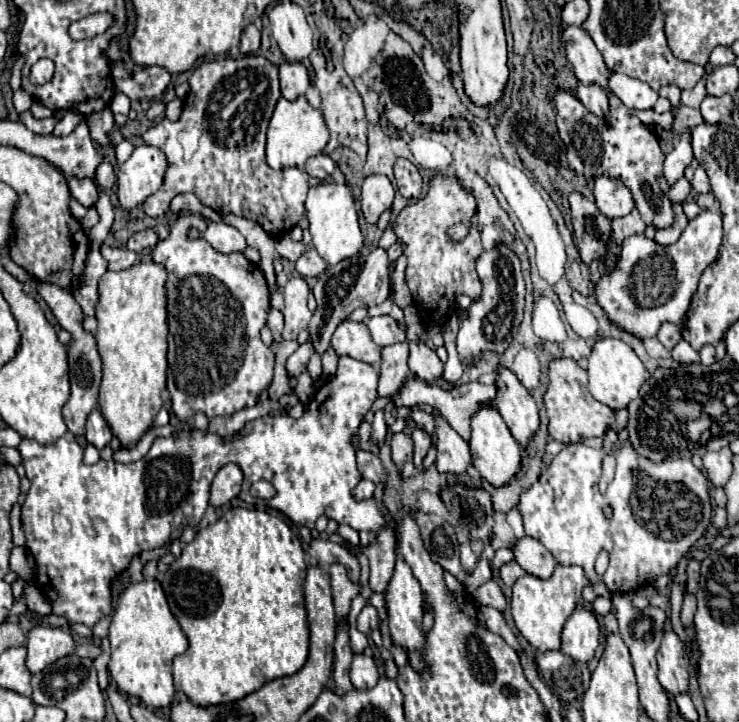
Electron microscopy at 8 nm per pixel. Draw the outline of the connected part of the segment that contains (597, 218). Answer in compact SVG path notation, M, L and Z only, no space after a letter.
M570 193L570 209L572 209L572 233L574 233L574 243L580 251L580 257L584 265L598 265L600 275L608 273L616 261L614 249L604 249L608 241L600 241L612 233L610 219L604 217L596 203L586 199L580 193Z

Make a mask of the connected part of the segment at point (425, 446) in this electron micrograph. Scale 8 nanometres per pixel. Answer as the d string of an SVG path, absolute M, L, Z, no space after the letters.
M414 429L412 439L414 439L414 465L418 471L422 471L422 463L424 463L424 457L426 457L432 441L430 441L430 435L422 429Z

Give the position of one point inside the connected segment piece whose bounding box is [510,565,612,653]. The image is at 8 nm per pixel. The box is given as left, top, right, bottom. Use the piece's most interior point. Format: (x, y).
(539, 608)

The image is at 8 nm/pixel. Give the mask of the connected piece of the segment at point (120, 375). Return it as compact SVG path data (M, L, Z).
M140 261L140 263L136 263L136 265L132 265L124 271L106 271L104 277L100 279L100 299L98 299L98 307L96 307L96 321L98 321L96 343L98 343L102 363L104 363L104 377L102 377L102 385L100 385L98 405L100 405L100 411L102 411L104 419L110 425L112 433L122 441L124 447L132 447L150 429L156 413L162 407L160 393L166 389L166 369L168 369L168 361L166 361L166 351L168 351L168 311L166 311L166 305L168 305L168 299L166 299L166 293L164 293L164 281L166 279L168 279L168 273L166 273L164 265L156 265L154 261Z

